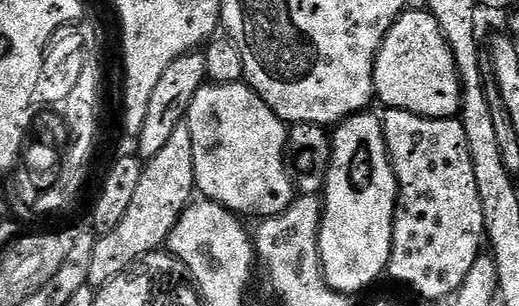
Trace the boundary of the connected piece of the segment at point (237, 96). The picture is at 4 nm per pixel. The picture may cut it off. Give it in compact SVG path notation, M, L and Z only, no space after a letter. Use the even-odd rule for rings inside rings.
M205 82L198 93L194 93L194 101L190 101L186 122L190 129L190 141L194 141L196 189L207 202L220 203L233 215L249 215L253 221L274 217L291 205L298 192L286 162L288 127L247 82Z

